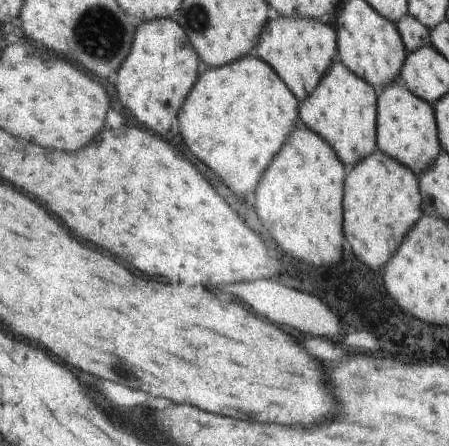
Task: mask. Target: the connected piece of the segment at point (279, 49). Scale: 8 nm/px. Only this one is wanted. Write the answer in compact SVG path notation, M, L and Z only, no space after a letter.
M281 16L269 20L255 49L255 55L265 60L294 91L299 101L305 101L318 87L322 77L338 59L338 33L331 25L317 18Z

